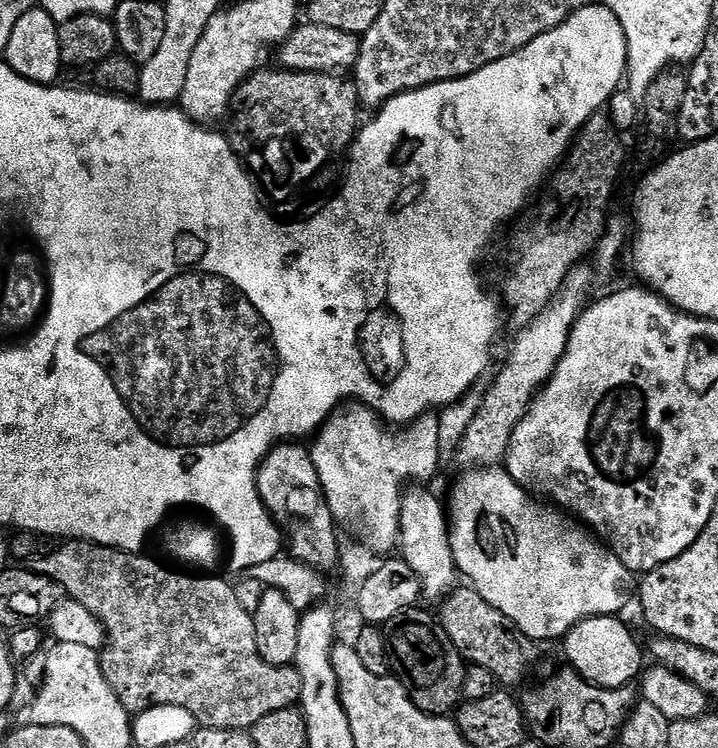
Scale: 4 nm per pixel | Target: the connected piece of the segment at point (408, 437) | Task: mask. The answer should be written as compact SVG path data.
M345 402L320 425L311 441L314 470L318 470L330 514L343 527L345 524L346 527L353 528L361 541L381 554L391 553L388 551L395 549L400 539L400 511L406 485L409 482L428 482L424 480L430 479L440 468L440 420L436 416L439 415L425 414L420 419L413 420L403 430L396 431L368 405Z

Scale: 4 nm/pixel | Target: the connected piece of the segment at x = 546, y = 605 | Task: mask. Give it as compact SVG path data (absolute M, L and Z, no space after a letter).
M476 466L465 472L468 473L452 488L452 508L450 504L452 549L454 550L457 569L463 575L465 572L472 579L469 580L471 587L475 588L478 594L482 594L482 598L486 598L486 602L490 602L490 606L494 606L494 610L502 610L502 614L506 614L506 618L514 627L522 630L522 634L526 634L531 640L537 642L556 639L556 641L559 641L568 635L568 631L574 625L589 620L592 616L616 616L620 614L620 611L624 608L624 603L628 600L629 570L626 566L622 566L620 559L601 543L587 527L581 526L575 519L565 515L563 511L552 506L545 506L539 499L533 498L522 486L518 486L518 482L514 482L514 478L510 478L510 474L503 467Z

